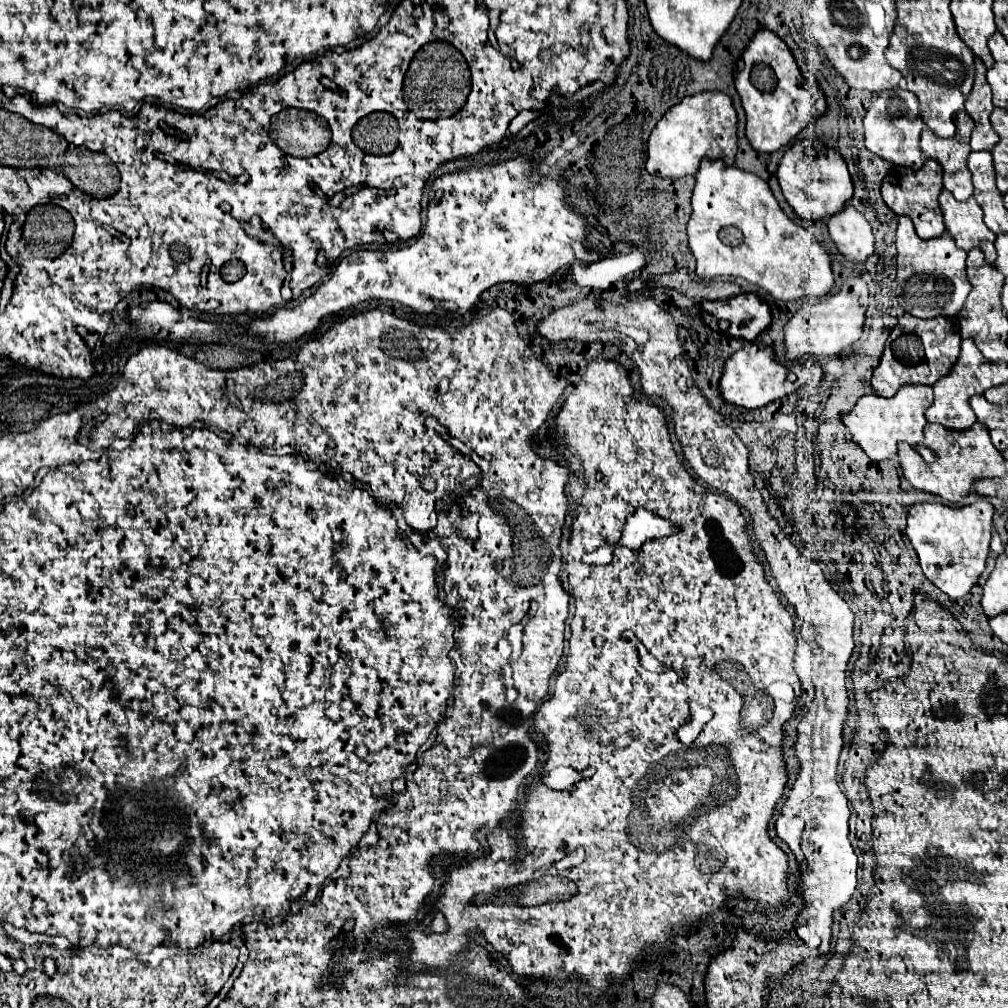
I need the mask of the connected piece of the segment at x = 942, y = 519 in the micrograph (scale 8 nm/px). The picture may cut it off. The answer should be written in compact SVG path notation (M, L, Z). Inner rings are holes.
M978 501L966 507L948 507L940 503L916 503L908 511L906 533L920 557L924 575L948 597L964 597L984 571L990 553L994 507Z

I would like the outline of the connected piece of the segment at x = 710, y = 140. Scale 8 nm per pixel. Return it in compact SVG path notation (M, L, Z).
M706 91L684 97L678 105L668 109L658 121L648 139L646 171L658 177L696 175L700 159L722 159L726 165L734 163L736 155L738 117L732 99L720 91Z

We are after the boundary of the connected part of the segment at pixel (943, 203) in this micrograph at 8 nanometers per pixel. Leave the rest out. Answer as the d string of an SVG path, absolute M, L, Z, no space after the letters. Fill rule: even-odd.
M946 189L940 193L938 201L944 215L946 231L956 239L958 247L962 247L964 251L972 247L980 247L986 255L986 263L994 263L996 261L996 249L994 249L996 235L982 221L982 209L978 207L978 203L974 199L960 203Z

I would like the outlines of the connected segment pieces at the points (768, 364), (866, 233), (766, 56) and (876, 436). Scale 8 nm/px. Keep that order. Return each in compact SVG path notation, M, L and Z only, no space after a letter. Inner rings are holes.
M746 341L742 349L738 349L726 359L718 387L726 403L746 409L758 409L780 397L790 395L796 389L796 383L790 381L790 369L774 361L774 353L766 345L758 341Z
M846 207L828 219L828 231L838 251L848 259L862 263L874 253L874 233L854 207Z
M766 29L758 31L752 37L752 41L748 43L748 47L744 49L738 69L736 69L734 83L740 93L742 107L746 111L746 137L748 137L750 145L754 147L754 151L758 151L758 153L772 153L772 151L782 149L792 139L796 139L812 121L816 121L820 115L824 115L828 109L826 95L820 89L820 85L804 79L798 63L794 61L790 49L786 47L786 43L778 35L774 35L772 31L766 31ZM756 63L764 63L764 65L772 67L776 81L778 81L772 91L760 91L750 83L750 73Z
M902 385L894 397L880 397L868 393L858 399L852 411L842 415L842 423L852 435L852 441L858 443L870 459L890 459L896 453L896 445L906 441L914 447L922 447L924 425L928 423L924 411L932 405L932 387L930 385Z

